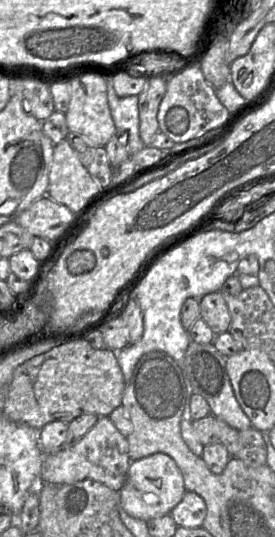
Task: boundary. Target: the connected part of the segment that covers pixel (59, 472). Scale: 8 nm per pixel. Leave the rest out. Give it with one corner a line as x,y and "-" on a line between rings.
104,416
99,417
97,423
75,444
64,446
55,453
45,454
40,480
63,485
91,479
120,491
126,482
130,462
127,438
119,432
109,417

